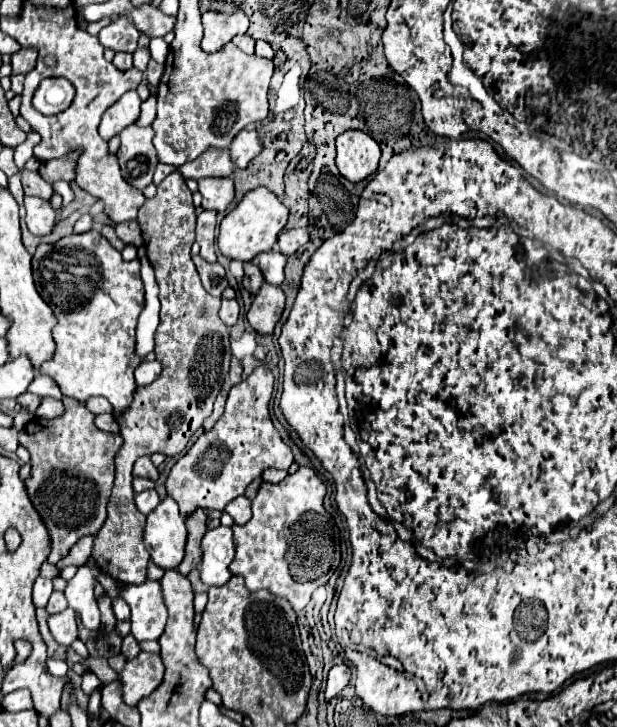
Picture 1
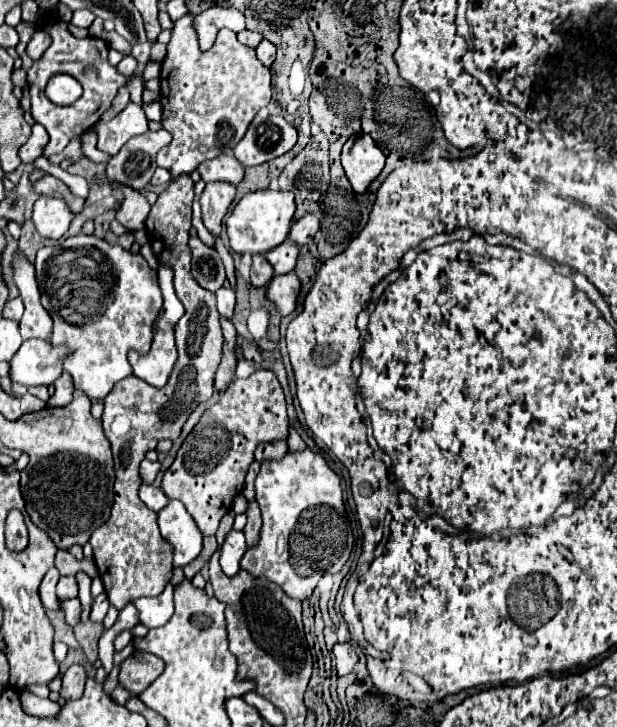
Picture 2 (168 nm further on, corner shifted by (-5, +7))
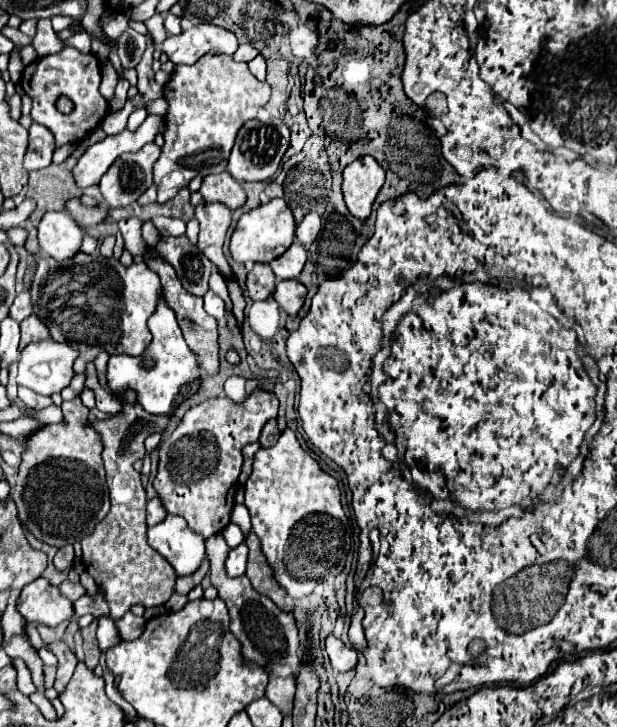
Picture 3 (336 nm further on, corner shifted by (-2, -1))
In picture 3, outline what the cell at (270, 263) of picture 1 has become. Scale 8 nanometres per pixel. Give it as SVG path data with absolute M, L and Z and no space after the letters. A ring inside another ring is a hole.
M293 243L281 257L273 259L269 265L277 279L295 279L307 263L307 249L301 243Z

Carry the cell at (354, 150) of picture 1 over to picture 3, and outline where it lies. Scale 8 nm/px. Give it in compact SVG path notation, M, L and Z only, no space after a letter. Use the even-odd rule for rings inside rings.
M361 157L347 165L343 171L343 197L349 213L365 221L383 183L385 171L373 157Z

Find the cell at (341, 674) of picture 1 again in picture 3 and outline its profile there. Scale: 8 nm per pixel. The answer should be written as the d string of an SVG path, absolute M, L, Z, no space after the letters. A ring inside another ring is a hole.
M333 633L327 635L325 639L325 651L331 659L331 665L335 671L345 673L349 669L353 669L357 665L357 651L353 647L347 647L339 637L335 637Z

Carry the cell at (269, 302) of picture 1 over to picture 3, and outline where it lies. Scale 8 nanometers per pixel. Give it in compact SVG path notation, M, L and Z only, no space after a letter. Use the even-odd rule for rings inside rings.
M297 279L279 281L277 287L275 287L275 293L273 293L275 301L291 317L295 317L299 313L299 309L303 307L305 295L307 295L307 287L301 281L297 281Z

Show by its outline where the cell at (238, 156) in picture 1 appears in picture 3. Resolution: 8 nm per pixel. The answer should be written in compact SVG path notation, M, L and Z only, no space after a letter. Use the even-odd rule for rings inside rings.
M251 119L239 129L239 135L231 149L227 171L239 183L265 181L273 177L273 173L279 169L287 147L289 147L289 127L281 119L267 119L265 123L261 123L259 119Z

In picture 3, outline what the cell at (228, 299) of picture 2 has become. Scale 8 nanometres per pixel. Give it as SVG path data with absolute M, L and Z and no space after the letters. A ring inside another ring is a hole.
M207 291L207 293L203 295L203 299L205 299L205 311L207 311L211 317L215 317L217 321L225 317L225 303L223 303L223 299L219 299L213 291Z

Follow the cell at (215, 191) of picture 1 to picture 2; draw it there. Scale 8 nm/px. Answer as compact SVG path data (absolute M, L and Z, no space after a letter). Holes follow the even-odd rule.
M208 183L206 185L200 197L200 205L202 205L204 225L208 227L212 235L220 233L222 219L230 203L234 201L234 195L236 195L236 187L230 187L230 183Z

